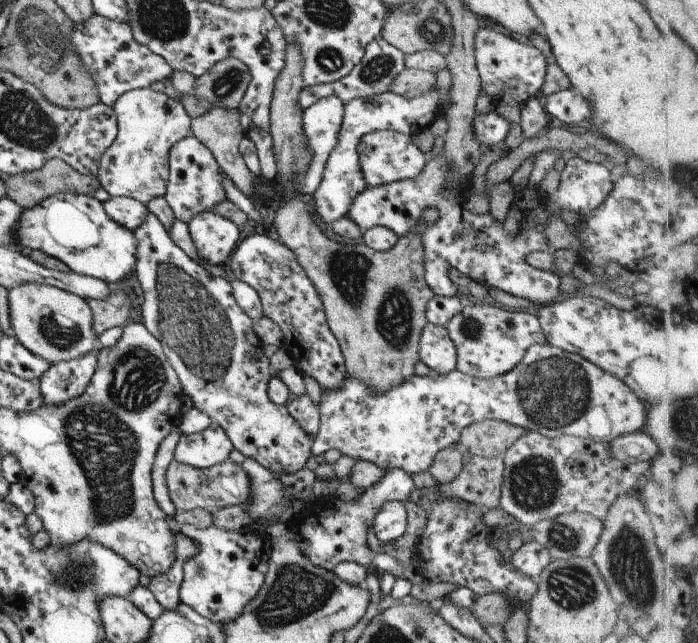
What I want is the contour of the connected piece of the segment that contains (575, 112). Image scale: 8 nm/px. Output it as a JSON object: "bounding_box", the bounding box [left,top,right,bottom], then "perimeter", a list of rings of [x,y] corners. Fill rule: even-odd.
{"bounding_box":[542,88,593,124],"perimeter":[[[572,88],[548,95],[542,102],[547,114],[564,124],[578,124],[582,120],[592,119],[593,116],[588,101]]]}

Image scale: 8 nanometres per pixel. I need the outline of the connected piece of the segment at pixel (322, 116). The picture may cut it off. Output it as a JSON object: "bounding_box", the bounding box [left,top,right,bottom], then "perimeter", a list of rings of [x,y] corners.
{"bounding_box":[297,97,345,194],"perimeter":[[[324,97],[315,102],[312,106],[303,109],[302,128],[304,136],[307,136],[306,147],[311,152],[311,163],[309,170],[306,171],[297,182],[297,192],[299,194],[313,194],[321,183],[323,170],[328,160],[329,154],[335,148],[338,142],[339,130],[343,123],[343,114],[345,112],[345,103],[338,97]]]}

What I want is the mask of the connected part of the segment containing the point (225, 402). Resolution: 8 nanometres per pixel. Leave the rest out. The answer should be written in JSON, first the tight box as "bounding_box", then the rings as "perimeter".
{"bounding_box":[133,210,314,475],"perimeter":[[[148,210],[145,221],[133,233],[136,239],[136,278],[144,291],[141,305],[143,323],[162,343],[164,354],[177,372],[185,396],[192,399],[194,407],[222,427],[234,449],[245,457],[280,475],[302,470],[312,455],[314,437],[298,426],[286,405],[277,405],[270,400],[267,386],[272,378],[271,362],[254,332],[253,320],[236,302],[231,282],[226,277],[213,275],[176,246],[163,222],[153,212]]]}

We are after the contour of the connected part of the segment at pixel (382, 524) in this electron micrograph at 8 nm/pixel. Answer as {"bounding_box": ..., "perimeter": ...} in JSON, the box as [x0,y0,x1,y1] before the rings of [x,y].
{"bounding_box":[372,501,407,544],"perimeter":[[[402,501],[387,502],[374,517],[372,528],[380,543],[393,544],[407,529],[407,508]]]}

